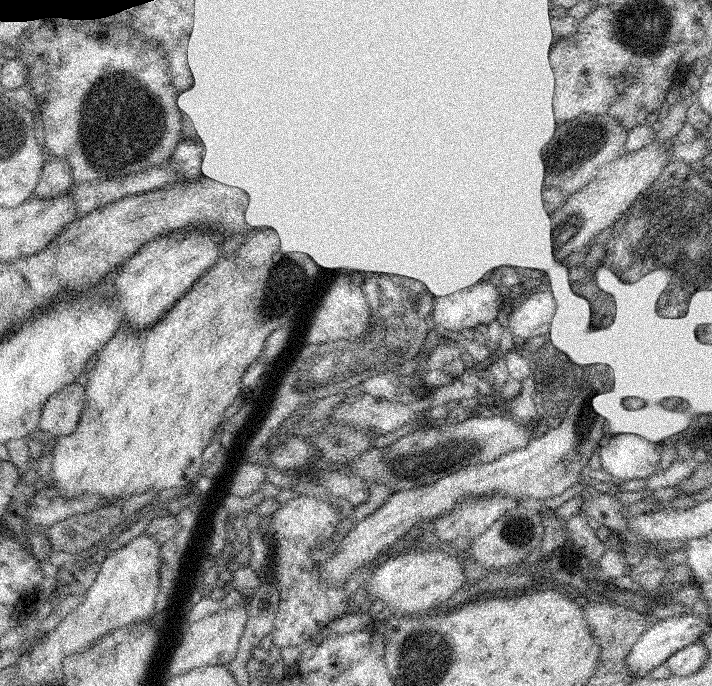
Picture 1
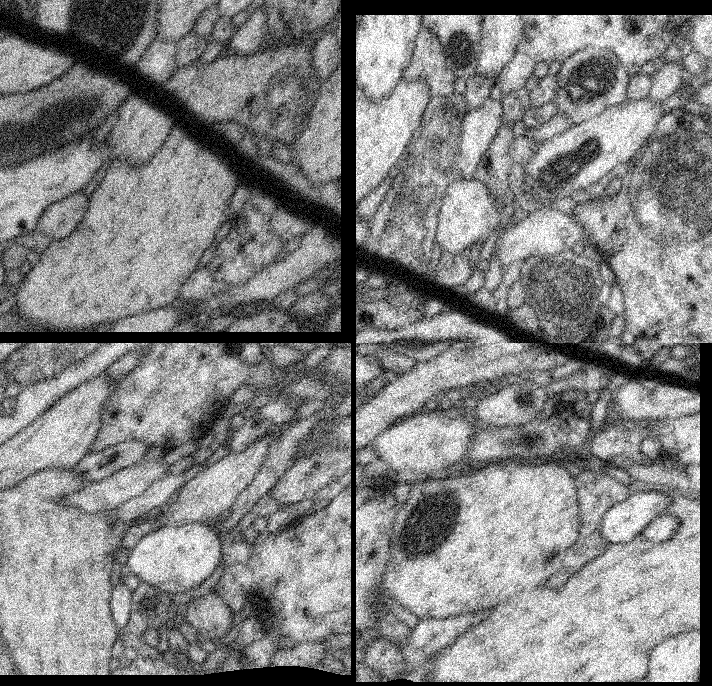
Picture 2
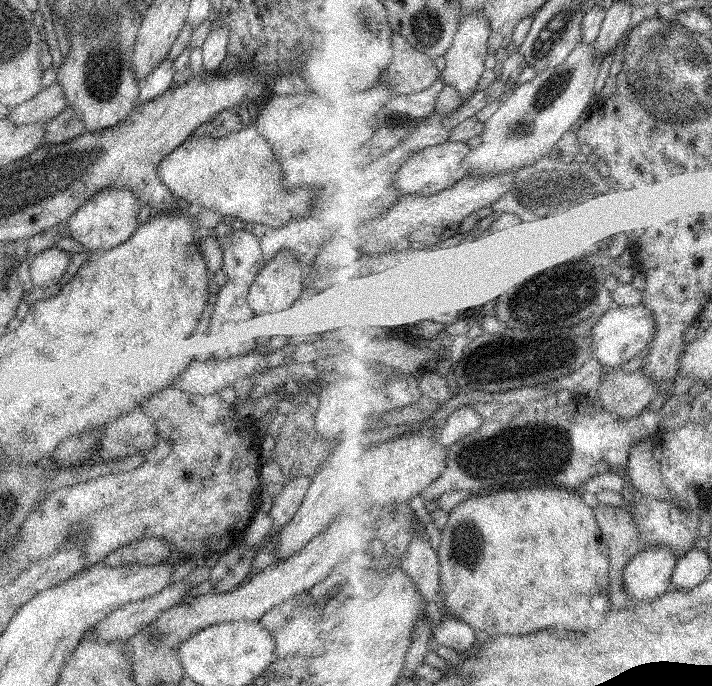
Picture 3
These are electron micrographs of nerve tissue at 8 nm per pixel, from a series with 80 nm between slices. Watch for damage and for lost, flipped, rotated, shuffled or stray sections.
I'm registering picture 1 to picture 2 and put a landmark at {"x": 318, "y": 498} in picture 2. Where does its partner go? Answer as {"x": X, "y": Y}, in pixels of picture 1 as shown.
{"x": 308, "y": 644}

